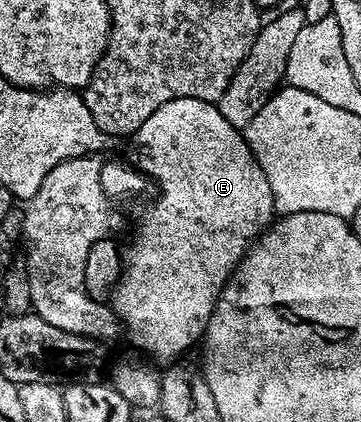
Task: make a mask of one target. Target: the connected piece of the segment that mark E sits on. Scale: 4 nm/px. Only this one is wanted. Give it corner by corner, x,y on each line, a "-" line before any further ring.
173,98
165,102
165,106
157,106
157,110
153,110
153,114
149,114
149,118
145,118
145,122
141,122
141,126
130,136
129,144
135,147
134,167
150,177
152,181
159,180
159,197
156,198
155,205
139,220
139,229
136,230
135,241
131,244
131,256
129,252
129,263
113,292
113,297
115,296
113,307
122,327
126,331
127,328
131,331
137,347
144,348
145,351
152,352
155,356
160,356
161,359
167,360
166,362
171,362
182,357
179,356
182,352
189,351
195,343
198,345
204,339
209,318
213,314
216,302
219,301
219,295
223,293
223,288
231,279
231,273
276,219
273,190
269,190
269,178
265,178
265,170
261,170
257,158
251,152
251,147
247,145
246,135
240,129
231,126
210,100

